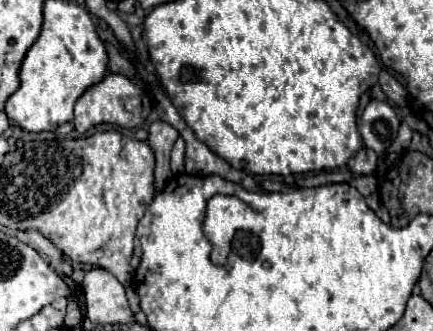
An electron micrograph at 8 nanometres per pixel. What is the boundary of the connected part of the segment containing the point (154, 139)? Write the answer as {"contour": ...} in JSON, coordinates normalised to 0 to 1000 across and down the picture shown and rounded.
{"contour":[[[353,366],[344,378],[344,438],[353,444],[358,474],[363,474],[363,505],[358,505],[358,565],[363,565],[363,577],[372,577],[381,565],[386,541],[395,535],[390,462],[400,450],[400,432],[409,426],[409,414],[413,414],[409,390],[400,390],[381,366]]]}

